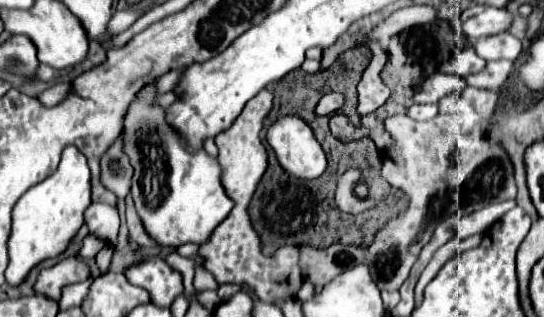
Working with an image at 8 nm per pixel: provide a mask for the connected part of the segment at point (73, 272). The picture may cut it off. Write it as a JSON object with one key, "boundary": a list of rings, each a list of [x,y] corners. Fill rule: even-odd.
{"boundary":[[[68,257],[68,259],[60,261],[58,265],[40,271],[34,291],[40,295],[46,295],[48,299],[60,301],[62,289],[66,285],[82,283],[86,279],[90,279],[90,267],[78,257]]]}

